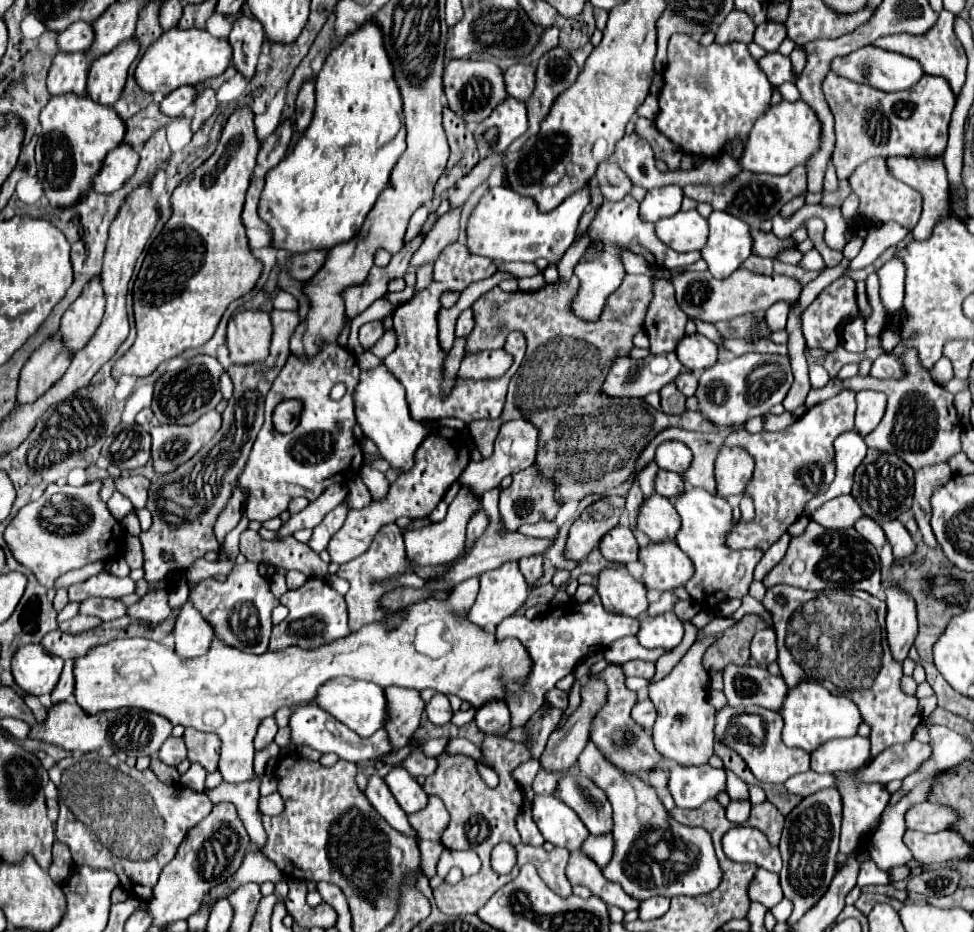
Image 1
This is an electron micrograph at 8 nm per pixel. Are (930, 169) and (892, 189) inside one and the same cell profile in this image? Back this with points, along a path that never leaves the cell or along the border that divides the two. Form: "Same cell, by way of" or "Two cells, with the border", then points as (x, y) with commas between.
Two cells, with the border (886, 159), (888, 172), (896, 180), (905, 182), (908, 186), (918, 190), (923, 198), (921, 217), (919, 217), (919, 222), (912, 231)

